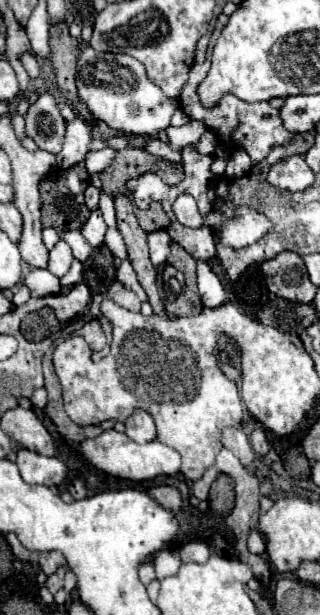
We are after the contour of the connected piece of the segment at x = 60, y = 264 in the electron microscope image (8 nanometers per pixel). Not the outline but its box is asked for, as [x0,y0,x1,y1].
[48,240,74,278]

